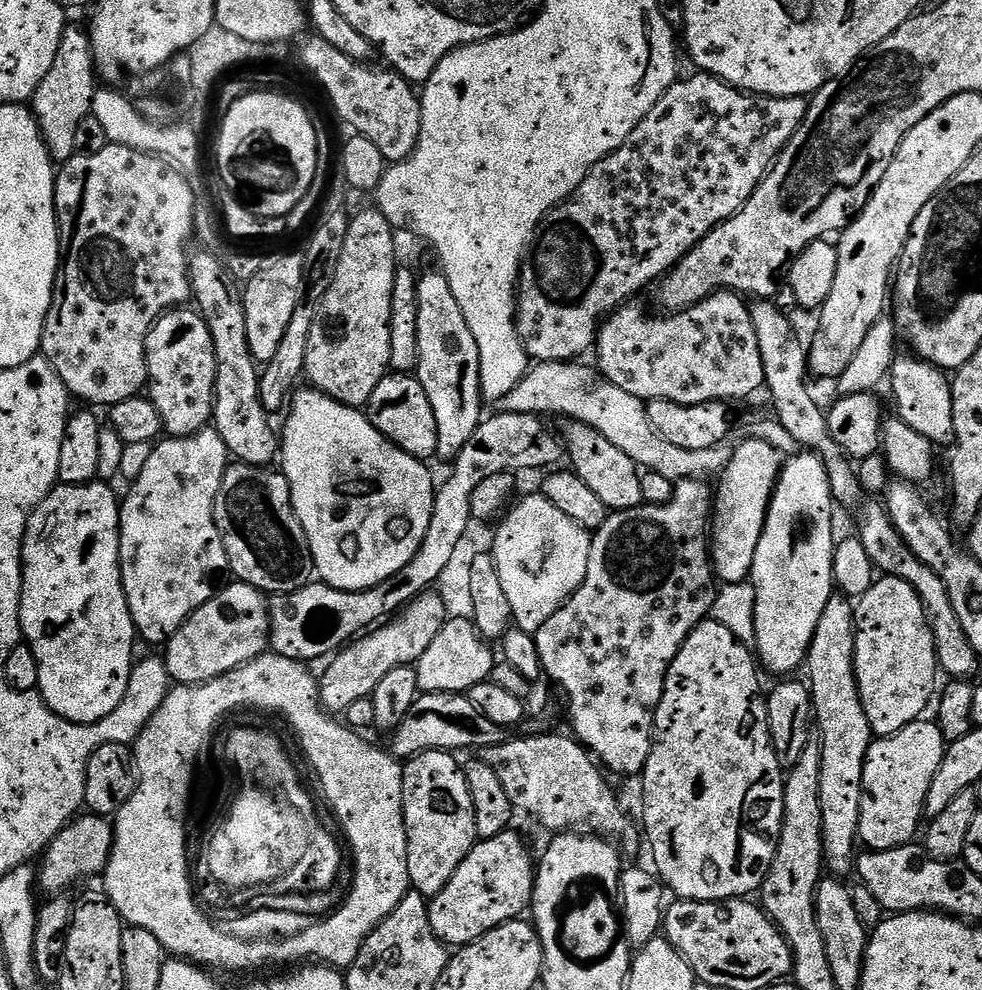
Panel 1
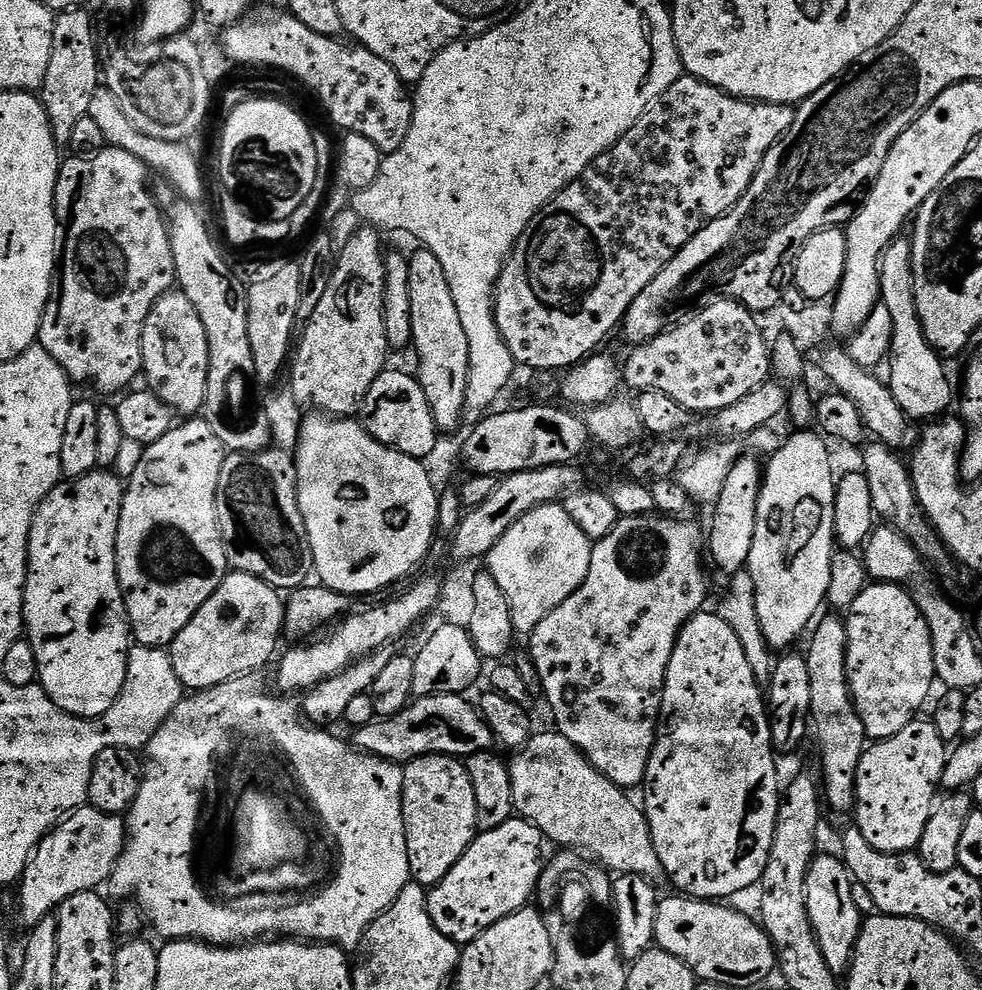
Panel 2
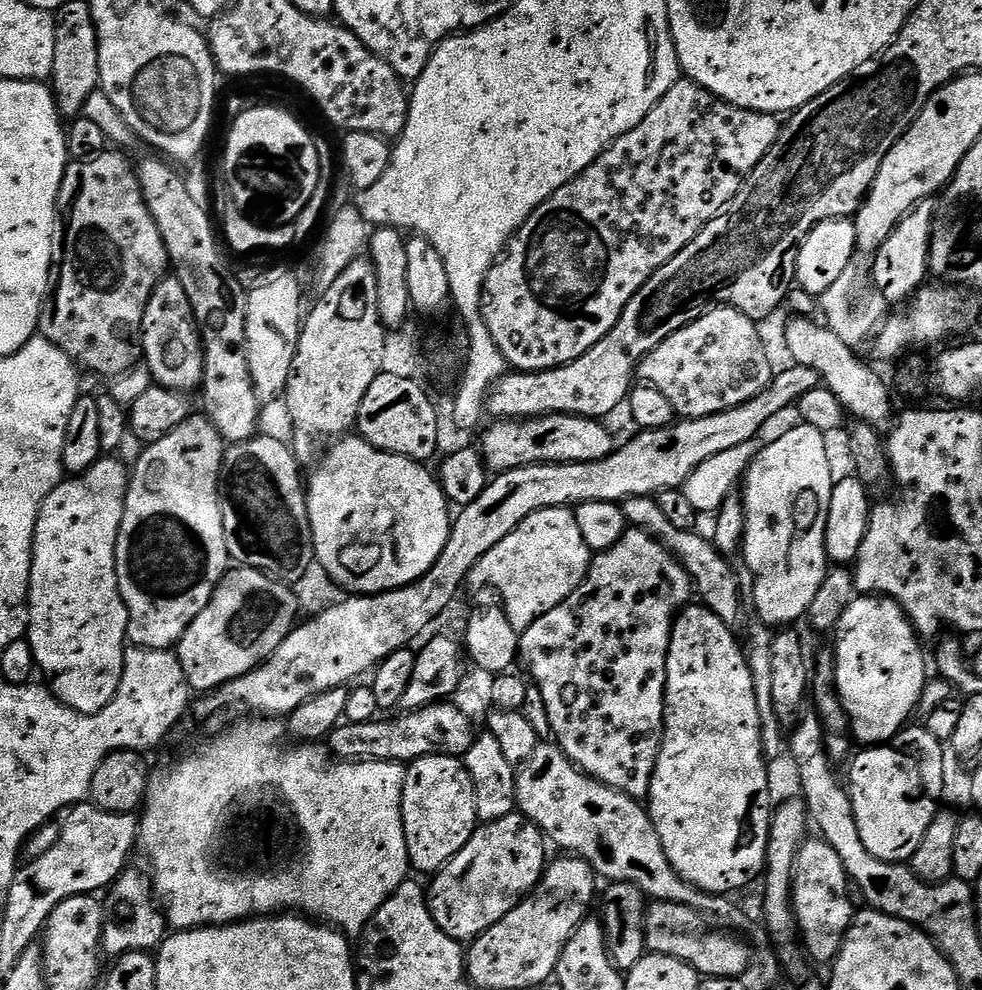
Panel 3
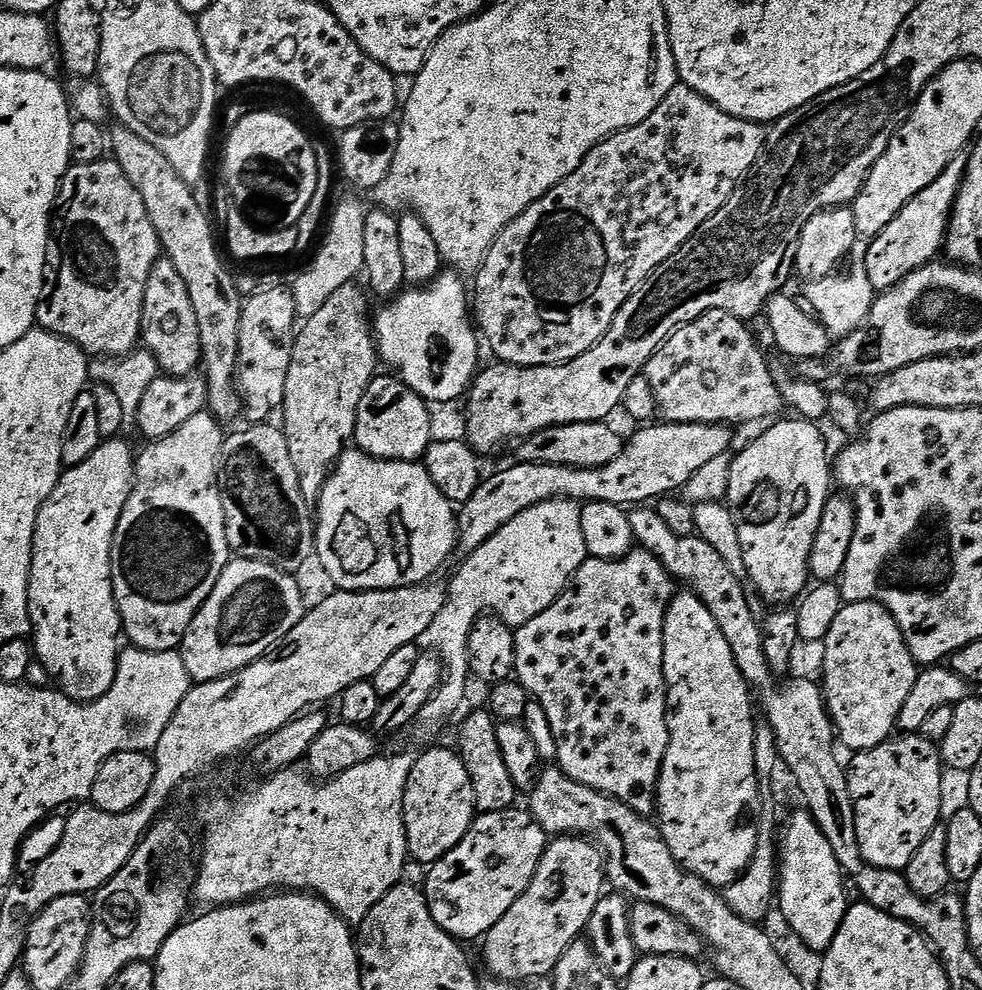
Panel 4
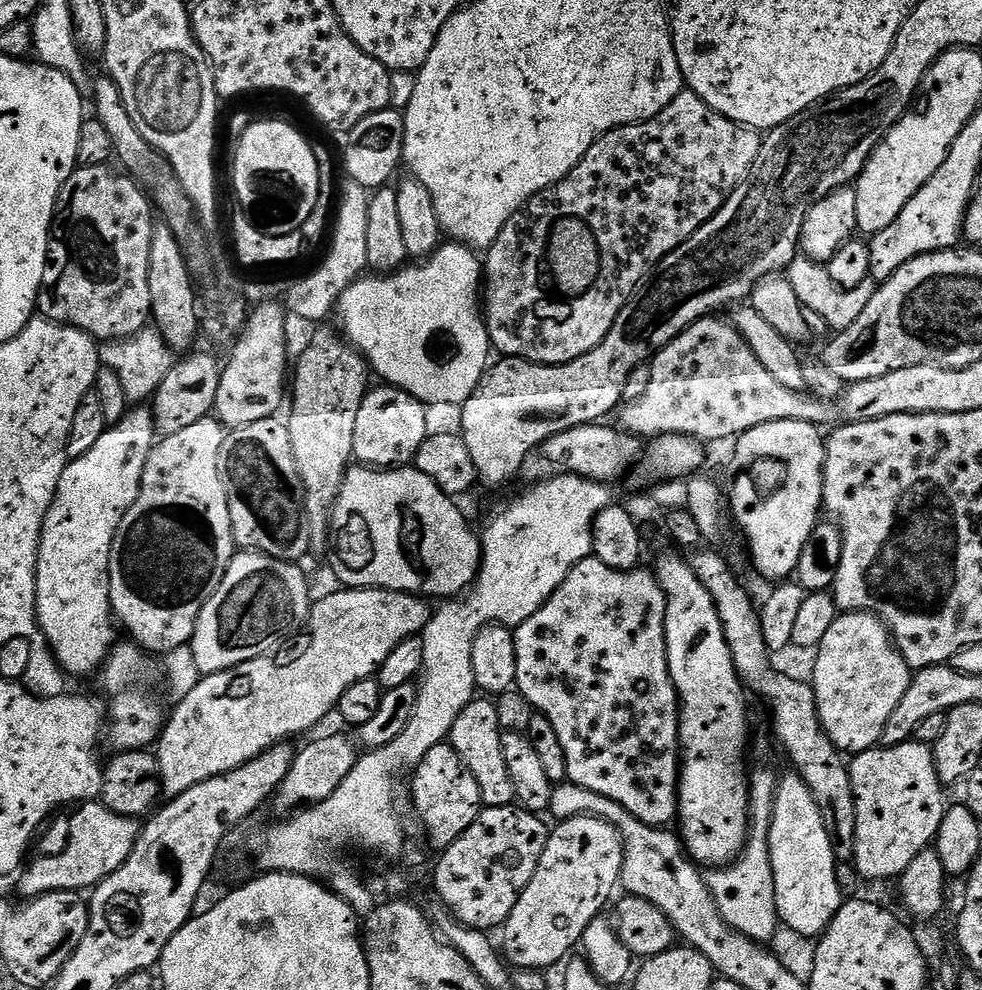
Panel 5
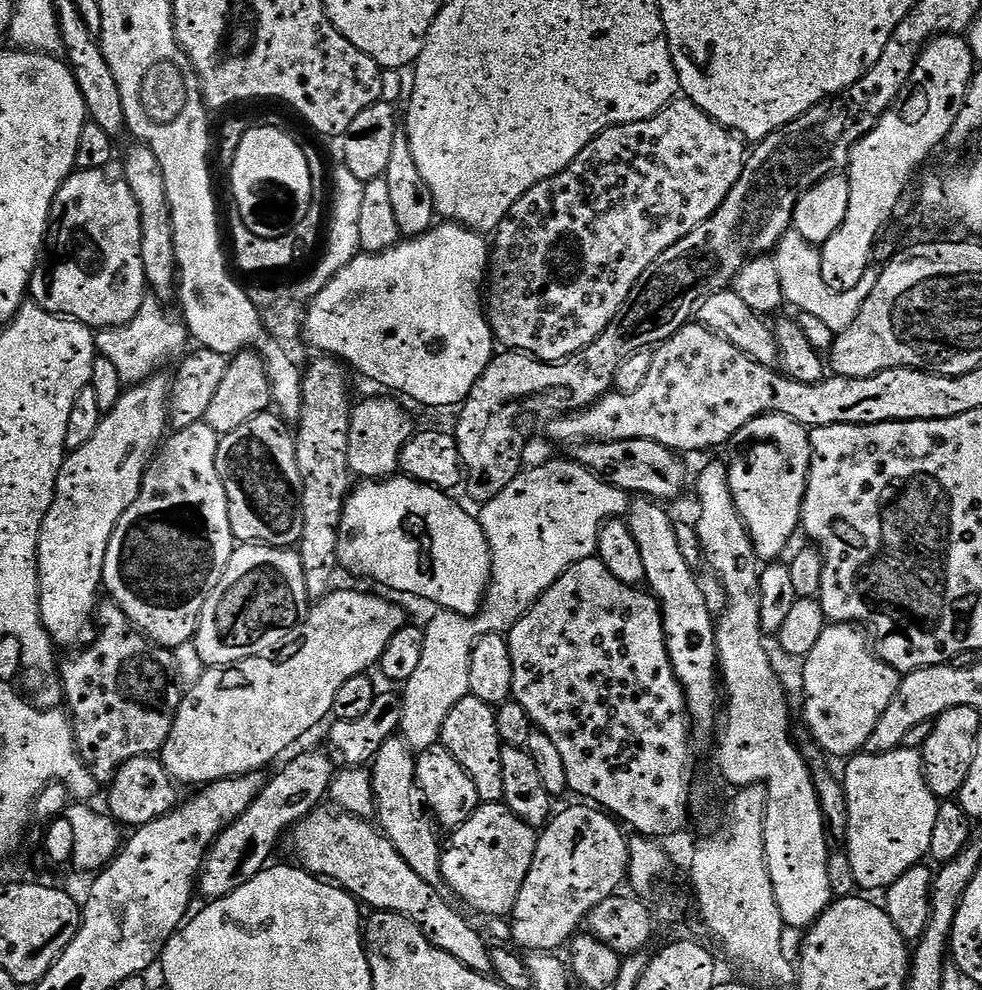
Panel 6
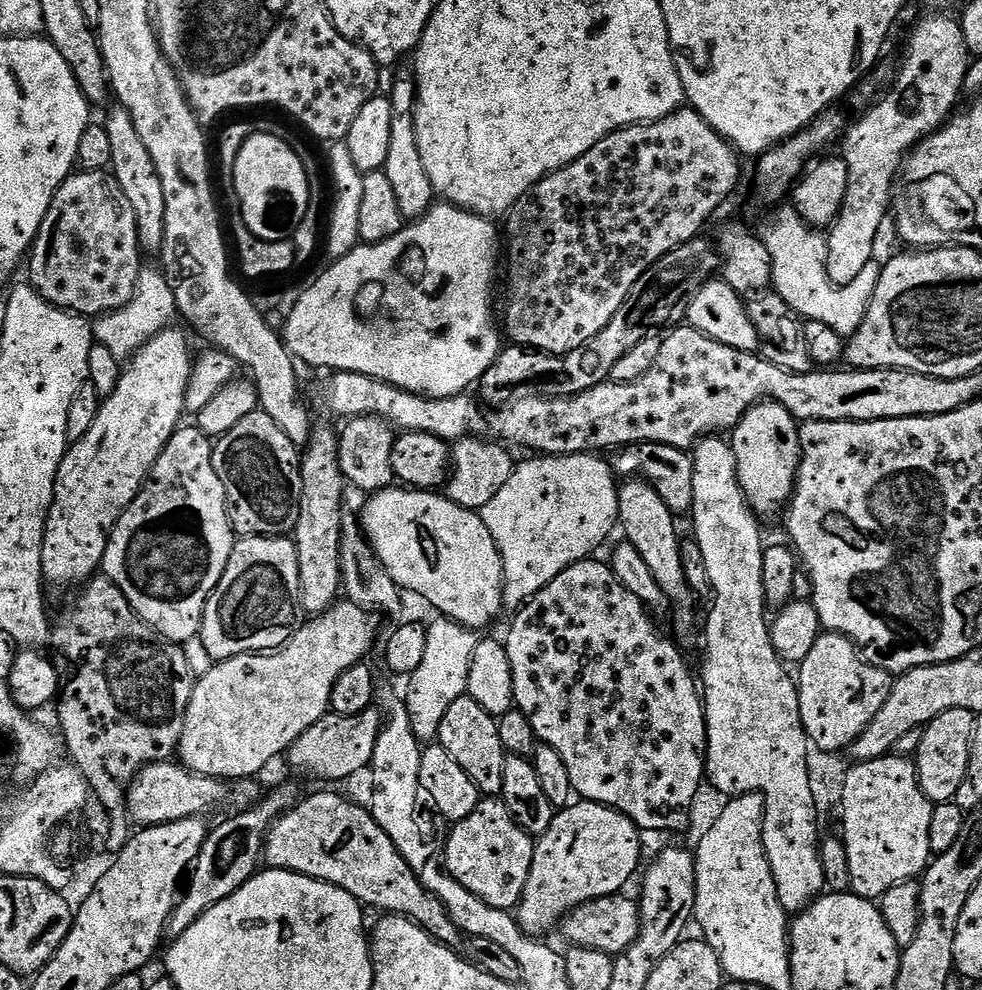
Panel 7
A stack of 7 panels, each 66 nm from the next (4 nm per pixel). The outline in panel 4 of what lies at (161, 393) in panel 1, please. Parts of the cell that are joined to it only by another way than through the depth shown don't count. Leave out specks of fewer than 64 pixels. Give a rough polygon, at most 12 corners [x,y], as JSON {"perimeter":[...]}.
{"perimeter":[[178,266],[150,270],[140,335],[161,373],[201,367],[198,318]]}

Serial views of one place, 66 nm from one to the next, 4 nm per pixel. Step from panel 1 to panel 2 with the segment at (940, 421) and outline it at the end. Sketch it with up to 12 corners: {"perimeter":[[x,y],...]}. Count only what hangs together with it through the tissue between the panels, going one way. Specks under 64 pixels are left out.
{"perimeter":[[912,241],[880,259],[892,319],[888,389],[913,422],[943,417],[952,380],[916,313]]}

